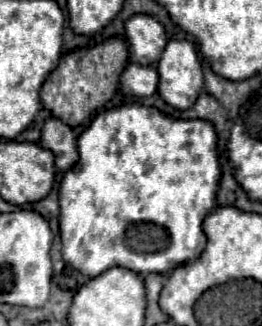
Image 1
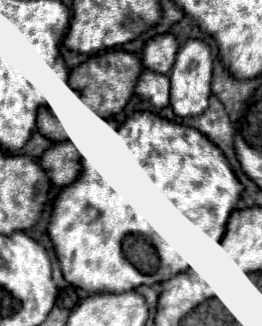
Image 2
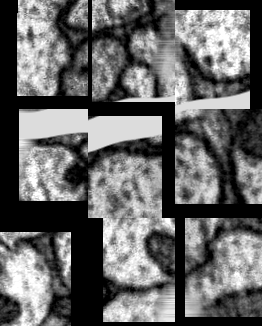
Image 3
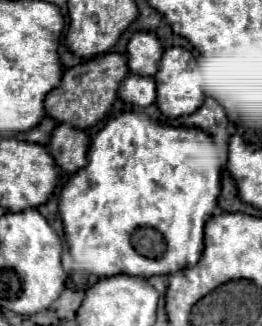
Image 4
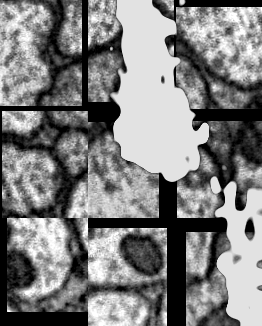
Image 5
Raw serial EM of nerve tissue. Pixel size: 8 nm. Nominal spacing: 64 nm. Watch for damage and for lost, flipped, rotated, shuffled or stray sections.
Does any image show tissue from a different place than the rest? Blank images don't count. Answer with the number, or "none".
none

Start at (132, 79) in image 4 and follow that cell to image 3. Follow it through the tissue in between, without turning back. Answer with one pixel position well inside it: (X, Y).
(139, 81)

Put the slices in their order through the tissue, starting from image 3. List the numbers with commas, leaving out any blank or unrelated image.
3, 2, 5, 4, 1

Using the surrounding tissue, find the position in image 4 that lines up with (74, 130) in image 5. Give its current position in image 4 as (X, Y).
(72, 128)

